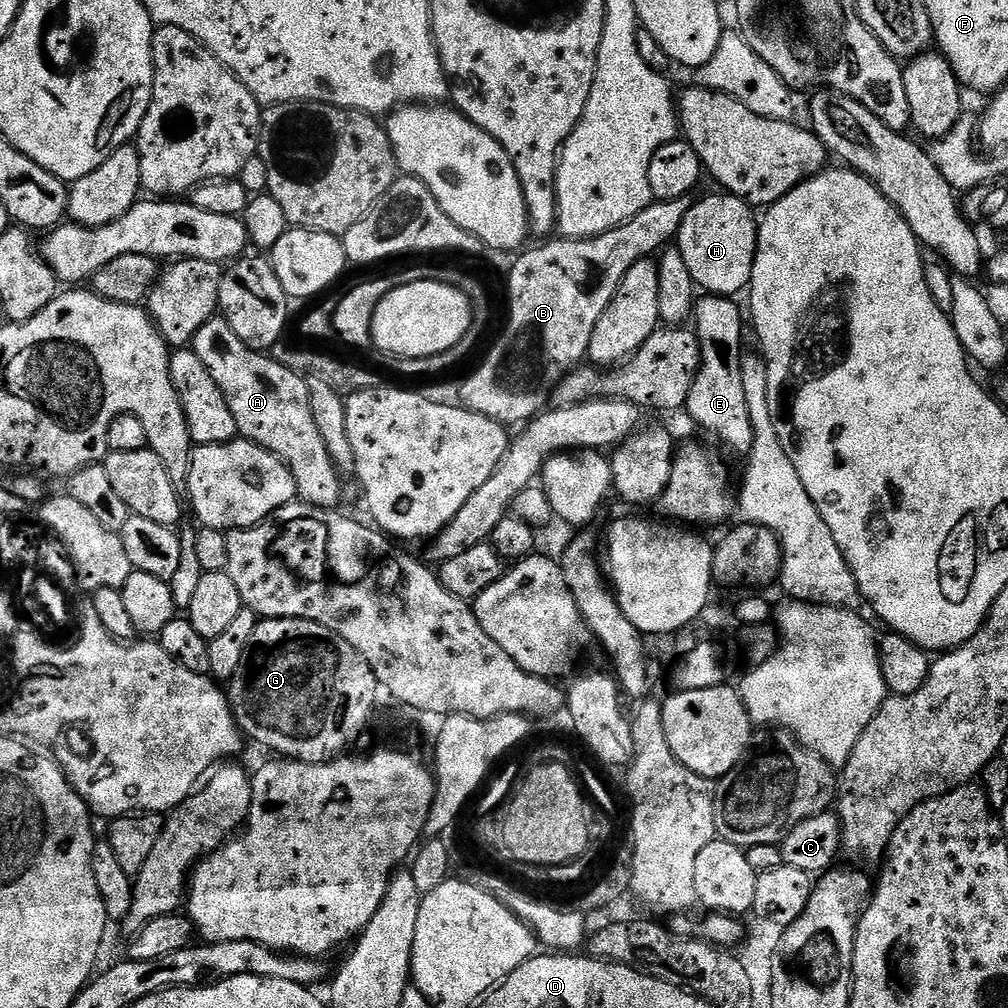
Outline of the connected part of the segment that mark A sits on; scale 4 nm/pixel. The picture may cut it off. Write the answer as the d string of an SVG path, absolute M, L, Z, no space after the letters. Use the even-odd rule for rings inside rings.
M219 314L213 316L210 322L206 322L202 330L198 330L190 347L198 354L198 358L202 358L202 362L206 362L210 378L218 382L218 390L222 390L230 406L230 414L234 414L237 433L243 439L251 440L253 444L273 452L279 460L283 460L288 465L296 483L296 495L303 503L313 504L316 508L335 509L339 505L336 503L340 500L342 477L328 456L326 444L322 442L322 434L318 434L318 426L314 426L314 417L310 414L308 401L307 379L299 376L297 372L286 370L286 366L279 364L271 355L254 348L247 348L242 338L238 338L238 334L230 330L230 326Z

